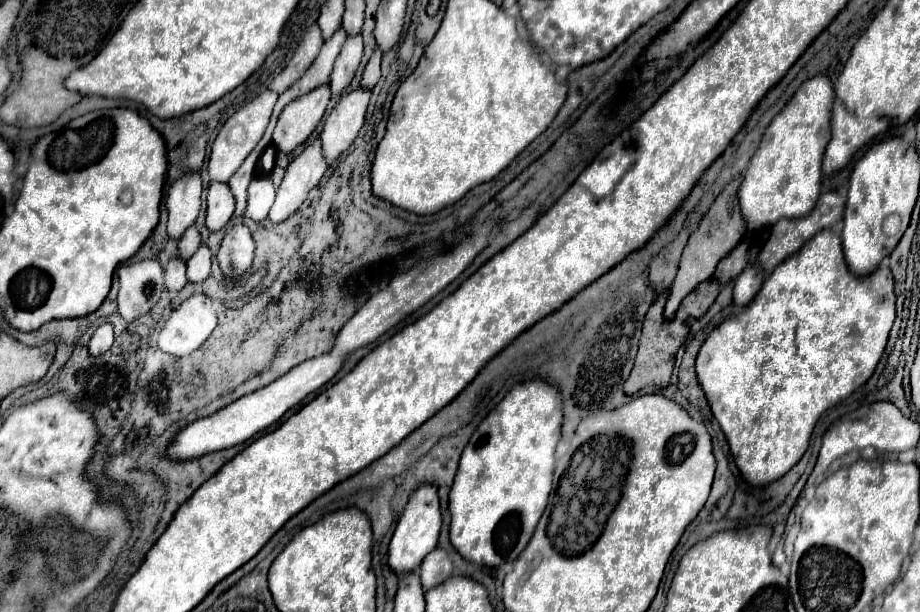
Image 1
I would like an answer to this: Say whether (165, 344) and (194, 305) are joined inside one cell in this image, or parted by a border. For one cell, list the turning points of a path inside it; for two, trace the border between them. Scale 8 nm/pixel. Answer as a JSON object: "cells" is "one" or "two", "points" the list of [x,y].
{"cells":"one","points":[[172,330]]}

